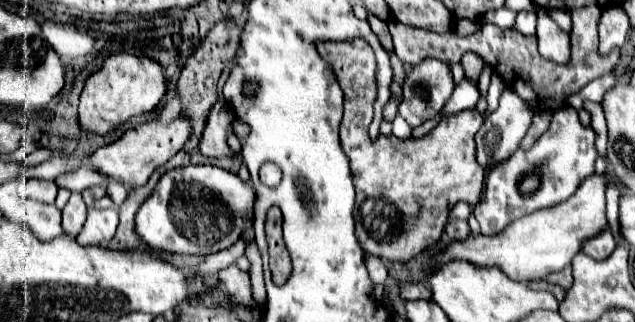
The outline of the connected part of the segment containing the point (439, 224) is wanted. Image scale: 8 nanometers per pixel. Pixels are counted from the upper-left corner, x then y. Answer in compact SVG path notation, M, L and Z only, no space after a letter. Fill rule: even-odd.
M348 40L318 44L318 52L334 70L344 92L340 142L350 158L356 186L356 240L366 254L408 262L440 240L456 202L464 200L476 204L480 200L484 168L476 162L474 136L482 128L484 116L478 110L462 110L442 118L440 124L422 138L400 140L380 134L372 142L368 134L376 98L376 60L372 48L364 40Z

